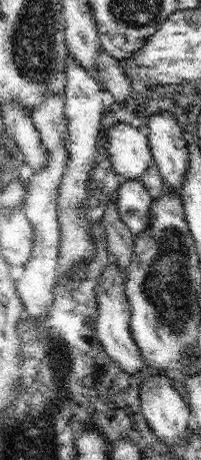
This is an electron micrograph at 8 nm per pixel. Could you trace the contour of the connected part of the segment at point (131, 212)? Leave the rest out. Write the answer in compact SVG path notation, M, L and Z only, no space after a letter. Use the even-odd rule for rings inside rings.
M129 179L121 185L117 193L117 206L123 224L131 231L134 239L148 229L153 199L143 182Z

